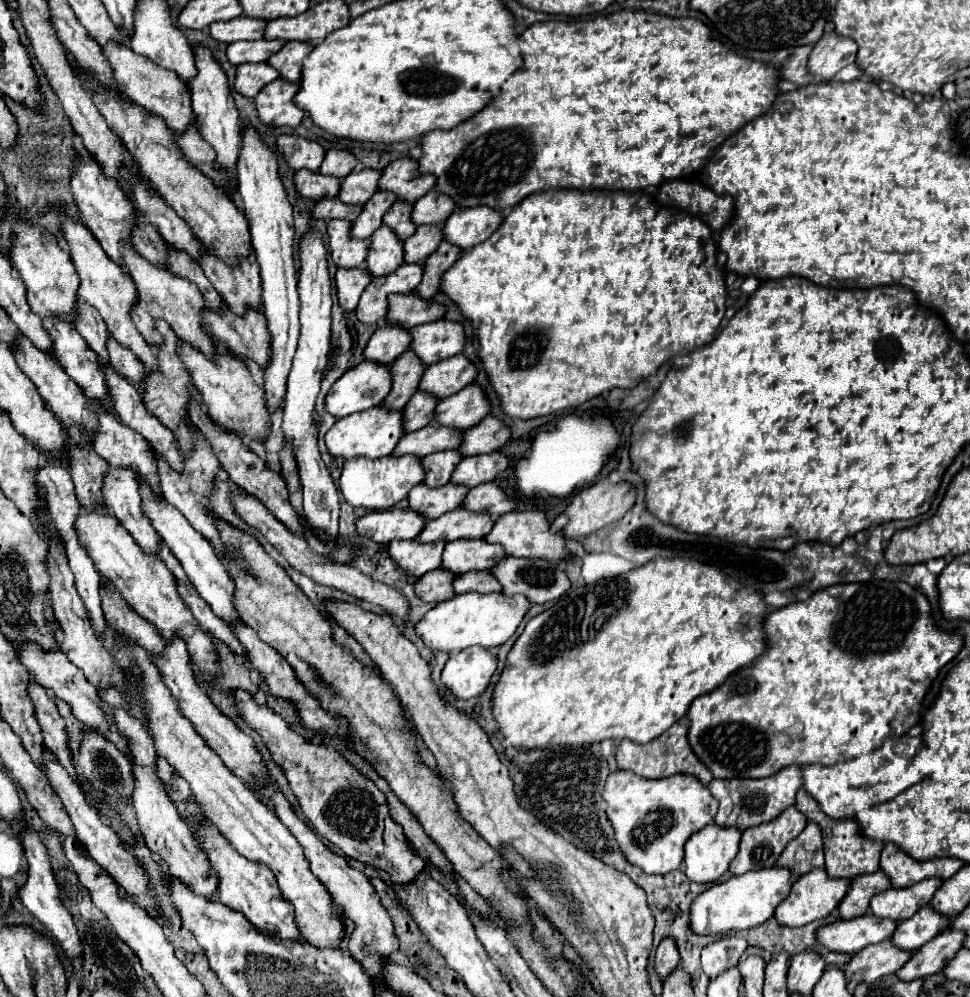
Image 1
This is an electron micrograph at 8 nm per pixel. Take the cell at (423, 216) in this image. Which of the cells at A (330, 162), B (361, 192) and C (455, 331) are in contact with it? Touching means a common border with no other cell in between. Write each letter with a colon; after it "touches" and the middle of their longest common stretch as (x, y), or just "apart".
A: apart
B: apart
C: apart

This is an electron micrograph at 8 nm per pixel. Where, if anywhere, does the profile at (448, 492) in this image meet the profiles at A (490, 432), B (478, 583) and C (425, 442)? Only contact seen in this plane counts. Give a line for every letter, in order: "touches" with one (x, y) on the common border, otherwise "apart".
A: apart
B: apart
C: apart

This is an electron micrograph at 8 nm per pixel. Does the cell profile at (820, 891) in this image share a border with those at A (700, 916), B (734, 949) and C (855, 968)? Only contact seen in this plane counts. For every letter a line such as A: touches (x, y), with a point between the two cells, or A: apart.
A: touches (784, 899)
B: apart
C: apart

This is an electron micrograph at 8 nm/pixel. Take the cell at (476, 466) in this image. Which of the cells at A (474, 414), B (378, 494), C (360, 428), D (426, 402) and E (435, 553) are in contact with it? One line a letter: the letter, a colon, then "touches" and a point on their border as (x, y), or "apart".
A: apart
B: apart
C: apart
D: apart
E: apart

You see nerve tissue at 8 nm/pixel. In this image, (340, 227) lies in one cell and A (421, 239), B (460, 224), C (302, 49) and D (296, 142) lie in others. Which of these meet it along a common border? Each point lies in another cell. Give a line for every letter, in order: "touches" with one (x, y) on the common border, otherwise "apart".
A: apart
B: apart
C: apart
D: apart

